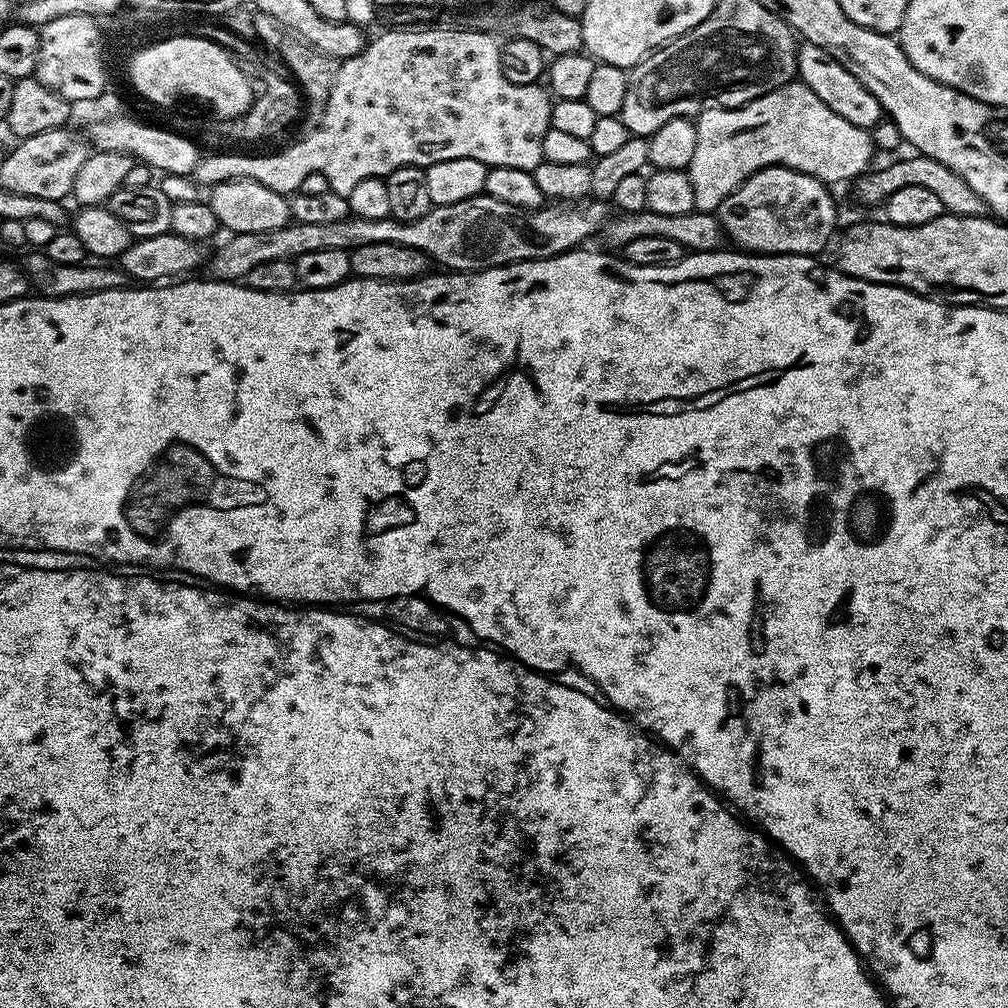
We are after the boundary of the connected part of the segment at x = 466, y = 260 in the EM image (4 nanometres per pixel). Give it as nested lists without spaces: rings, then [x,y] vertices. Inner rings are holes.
[[[481,194],[471,196],[462,202],[450,202],[433,206],[422,218],[414,222],[402,222],[391,218],[358,218],[349,215],[342,222],[301,224],[290,222],[286,226],[278,226],[278,230],[261,230],[258,234],[229,235],[228,241],[209,255],[206,260],[207,275],[213,280],[229,282],[243,281],[249,270],[265,262],[291,260],[295,262],[302,254],[311,254],[314,250],[346,250],[351,253],[358,246],[370,246],[378,242],[390,242],[398,246],[406,246],[414,250],[422,250],[431,261],[440,263],[439,267],[454,272],[480,272],[484,268],[500,268],[504,264],[517,264],[523,260],[545,260],[551,256],[561,256],[581,247],[587,236],[595,237],[610,219],[609,205],[604,202],[588,202],[581,206],[576,202],[548,202],[542,208],[519,208],[506,202],[498,202],[498,198]]]

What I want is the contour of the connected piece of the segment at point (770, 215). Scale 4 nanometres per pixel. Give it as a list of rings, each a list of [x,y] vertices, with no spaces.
[[[767,168],[754,174],[718,210],[720,225],[729,241],[733,240],[737,249],[749,254],[766,256],[811,256],[819,257],[820,251],[828,244],[836,227],[837,201],[832,200],[829,185],[810,174],[802,174],[789,168]]]

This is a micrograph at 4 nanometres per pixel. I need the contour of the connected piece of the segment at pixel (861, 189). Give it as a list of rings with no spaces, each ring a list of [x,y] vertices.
[[[908,155],[912,156],[906,157],[905,160],[896,160],[893,164],[886,165],[885,168],[878,169],[877,167],[875,170],[869,170],[864,175],[856,177],[854,181],[855,199],[865,206],[871,206],[871,204],[880,206],[887,201],[890,194],[894,194],[894,190],[902,190],[902,186],[923,186],[925,190],[934,190],[934,194],[938,194],[945,213],[954,216],[989,215],[986,202],[982,202],[982,198],[978,198],[978,194],[974,194],[974,190],[966,186],[963,178],[958,178],[958,174],[950,170],[950,166],[942,162],[934,162],[934,158],[929,156]]]

